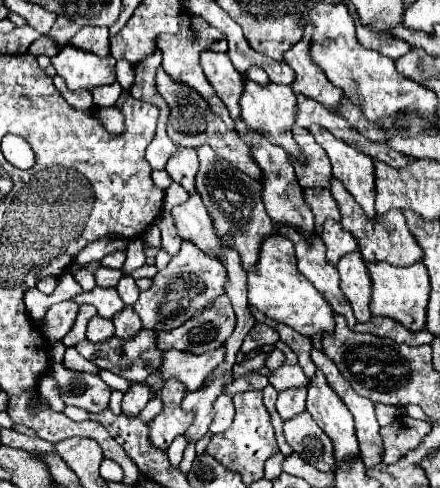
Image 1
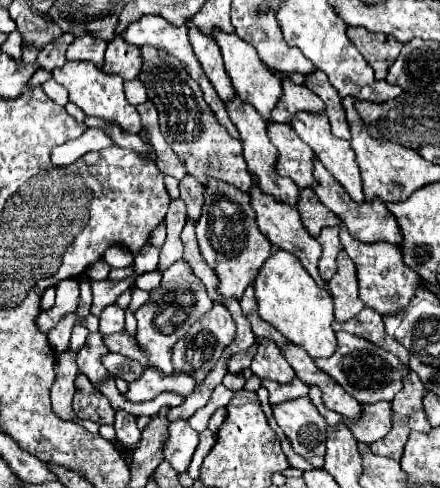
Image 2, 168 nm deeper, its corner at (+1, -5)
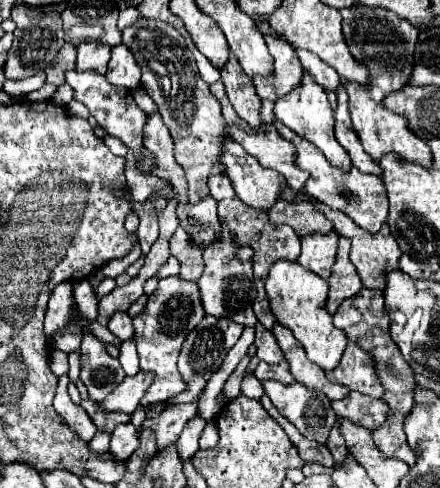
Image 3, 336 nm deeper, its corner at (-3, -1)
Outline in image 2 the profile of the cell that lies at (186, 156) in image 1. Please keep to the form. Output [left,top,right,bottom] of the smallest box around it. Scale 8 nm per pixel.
[181,176,203,222]

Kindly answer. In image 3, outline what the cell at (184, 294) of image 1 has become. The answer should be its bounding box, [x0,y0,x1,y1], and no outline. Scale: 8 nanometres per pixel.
[133,276,205,406]

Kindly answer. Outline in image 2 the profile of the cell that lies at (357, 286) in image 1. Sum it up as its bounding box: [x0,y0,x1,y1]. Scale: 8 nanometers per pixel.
[329,252,363,320]

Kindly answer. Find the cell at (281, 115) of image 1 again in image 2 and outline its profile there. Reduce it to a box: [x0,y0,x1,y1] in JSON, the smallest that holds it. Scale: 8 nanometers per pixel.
[213,28,283,120]

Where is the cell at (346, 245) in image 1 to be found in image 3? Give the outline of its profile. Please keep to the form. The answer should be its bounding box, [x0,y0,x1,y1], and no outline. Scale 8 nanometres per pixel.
[297,232,337,280]

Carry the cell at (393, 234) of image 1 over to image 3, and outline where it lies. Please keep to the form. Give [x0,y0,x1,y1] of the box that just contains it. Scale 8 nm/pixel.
[275,120,387,234]

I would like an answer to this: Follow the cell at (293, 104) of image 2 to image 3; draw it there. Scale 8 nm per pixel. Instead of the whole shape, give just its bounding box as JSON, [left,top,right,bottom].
[253,36,303,102]

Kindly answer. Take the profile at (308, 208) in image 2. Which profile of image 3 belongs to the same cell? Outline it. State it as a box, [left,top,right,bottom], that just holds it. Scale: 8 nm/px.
[269,200,331,236]

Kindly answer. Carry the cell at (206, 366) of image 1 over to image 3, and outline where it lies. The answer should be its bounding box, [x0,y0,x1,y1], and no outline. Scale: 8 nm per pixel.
[101,370,153,414]

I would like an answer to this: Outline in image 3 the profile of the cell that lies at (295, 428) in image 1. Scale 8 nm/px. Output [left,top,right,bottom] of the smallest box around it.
[265,380,337,444]

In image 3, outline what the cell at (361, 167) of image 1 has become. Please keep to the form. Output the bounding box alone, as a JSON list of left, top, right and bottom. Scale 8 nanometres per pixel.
[275,74,351,172]

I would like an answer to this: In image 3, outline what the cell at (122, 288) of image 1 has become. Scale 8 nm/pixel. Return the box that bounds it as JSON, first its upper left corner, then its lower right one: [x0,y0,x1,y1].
[119,340,139,376]

